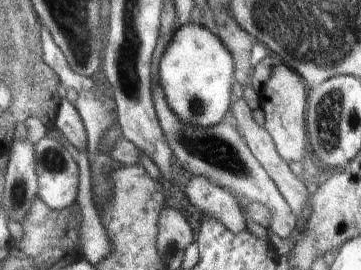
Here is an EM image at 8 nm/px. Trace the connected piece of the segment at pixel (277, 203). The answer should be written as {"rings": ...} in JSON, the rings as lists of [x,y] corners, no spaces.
{"rings":[[[161,72],[157,74],[157,86],[154,90],[154,100],[161,126],[168,136],[169,146],[175,152],[176,163],[185,172],[189,172],[193,178],[206,178],[215,184],[230,189],[241,198],[248,201],[257,201],[265,204],[272,210],[272,228],[281,238],[291,238],[293,232],[298,230],[297,216],[293,212],[292,205],[281,192],[280,185],[273,180],[272,174],[261,164],[257,155],[249,146],[248,140],[232,120],[226,120],[217,126],[195,126],[185,124],[177,112],[173,112],[169,104]]]}

